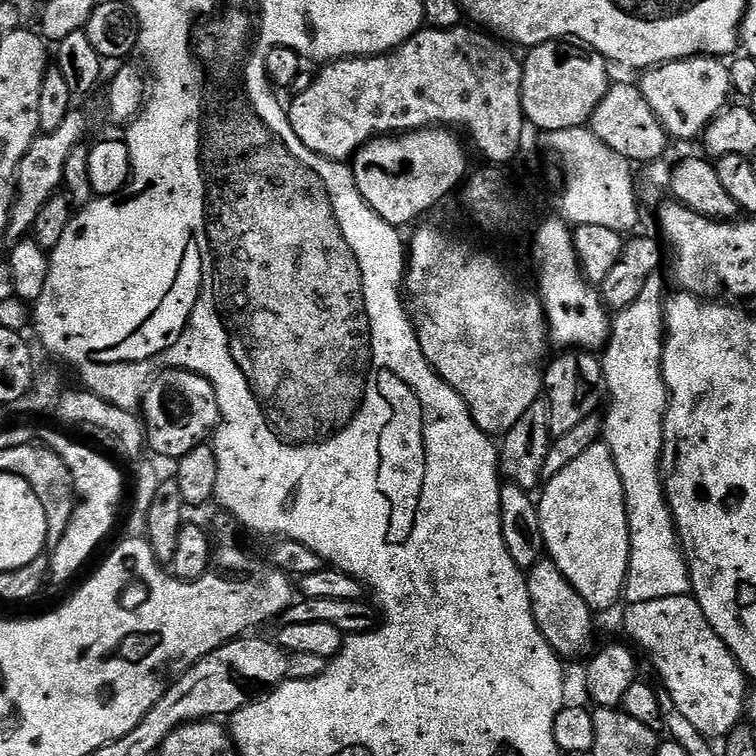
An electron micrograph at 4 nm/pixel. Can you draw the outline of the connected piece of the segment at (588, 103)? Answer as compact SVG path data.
M549 42L537 44L531 49L529 57L523 63L524 77L522 78L522 106L524 118L529 125L541 128L544 134L558 130L585 127L591 121L594 110L598 110L598 102L606 98L610 87L608 80L609 61L598 52L593 52L587 46L576 42Z

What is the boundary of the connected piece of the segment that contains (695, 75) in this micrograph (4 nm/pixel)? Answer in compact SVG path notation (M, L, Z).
M719 56L671 60L647 69L641 76L644 77L638 80L638 87L673 141L703 137L708 123L729 107L728 99L734 96L728 64Z

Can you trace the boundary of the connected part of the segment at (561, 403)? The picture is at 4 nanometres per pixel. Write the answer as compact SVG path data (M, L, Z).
M564 350L542 372L542 396L548 405L548 421L553 437L570 434L578 422L597 415L604 386L604 366L599 355L588 350Z

